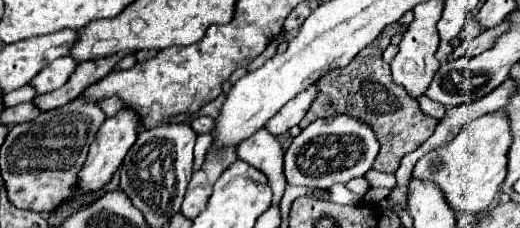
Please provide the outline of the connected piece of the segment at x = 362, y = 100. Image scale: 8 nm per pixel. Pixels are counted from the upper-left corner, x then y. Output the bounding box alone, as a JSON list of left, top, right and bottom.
[299,22,437,174]

